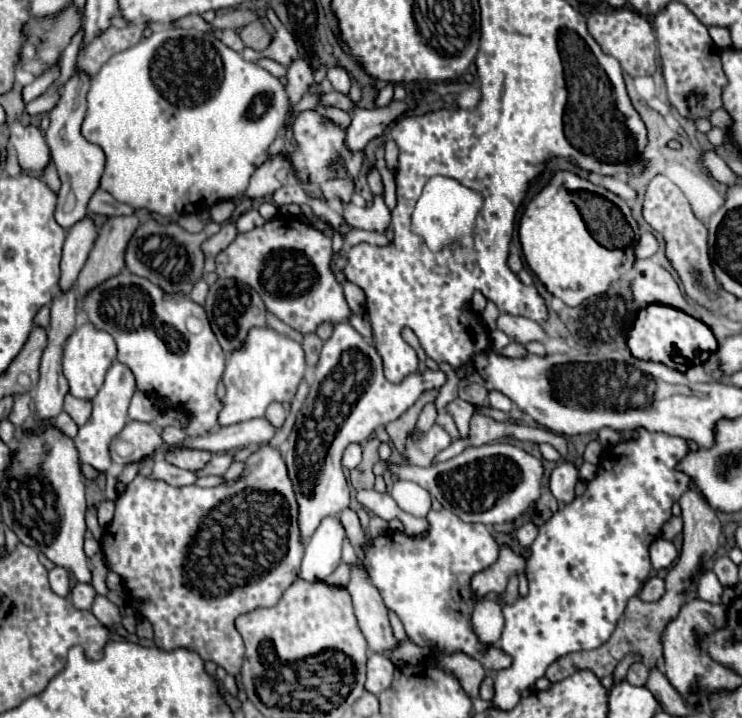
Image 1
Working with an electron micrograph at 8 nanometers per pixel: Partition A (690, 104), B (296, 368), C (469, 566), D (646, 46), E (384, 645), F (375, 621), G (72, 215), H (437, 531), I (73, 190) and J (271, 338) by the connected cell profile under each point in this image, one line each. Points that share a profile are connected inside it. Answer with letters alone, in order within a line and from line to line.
A
B J
C H
D
E F
G I

